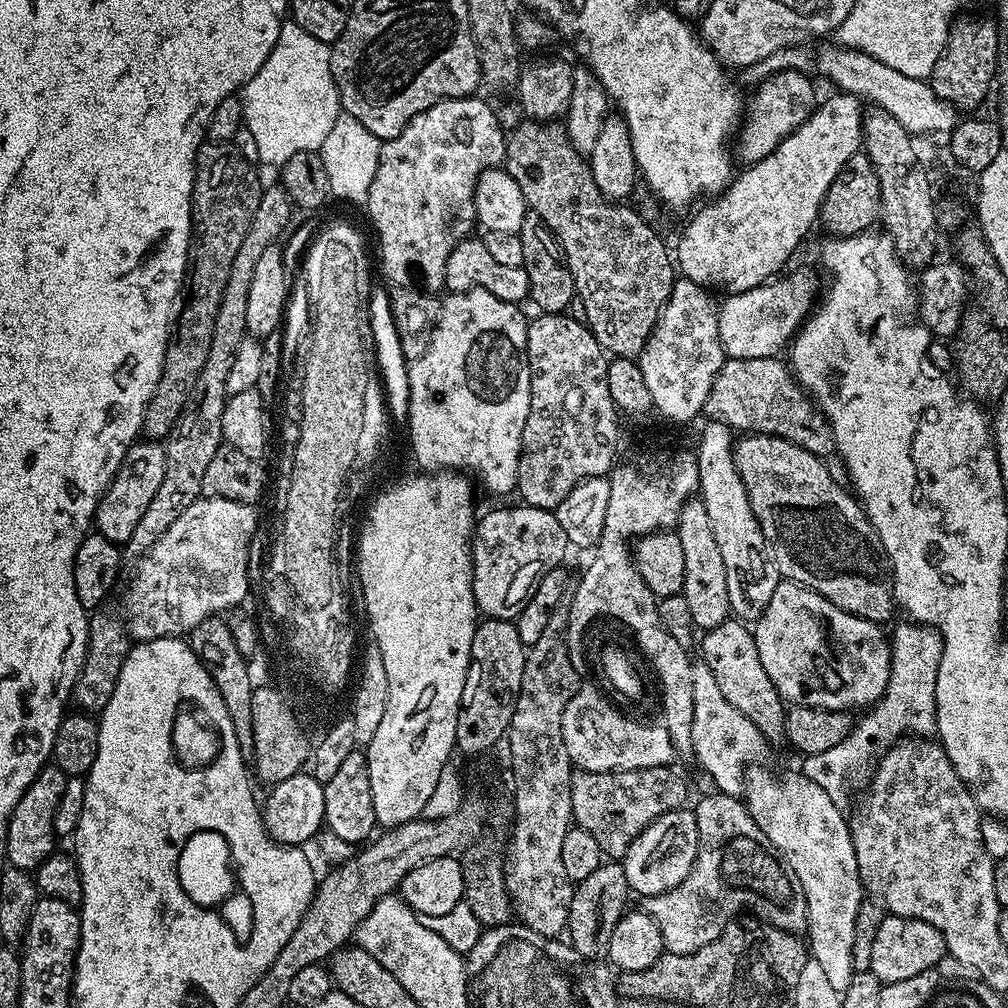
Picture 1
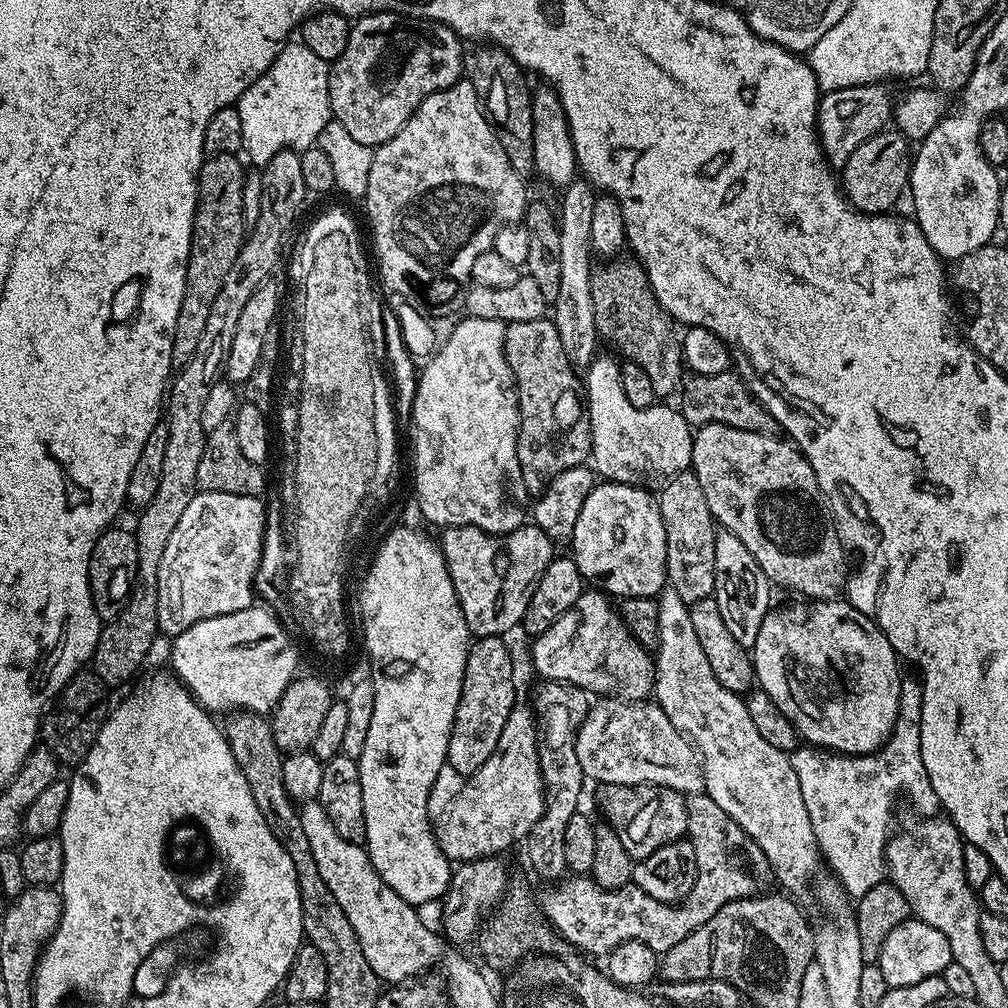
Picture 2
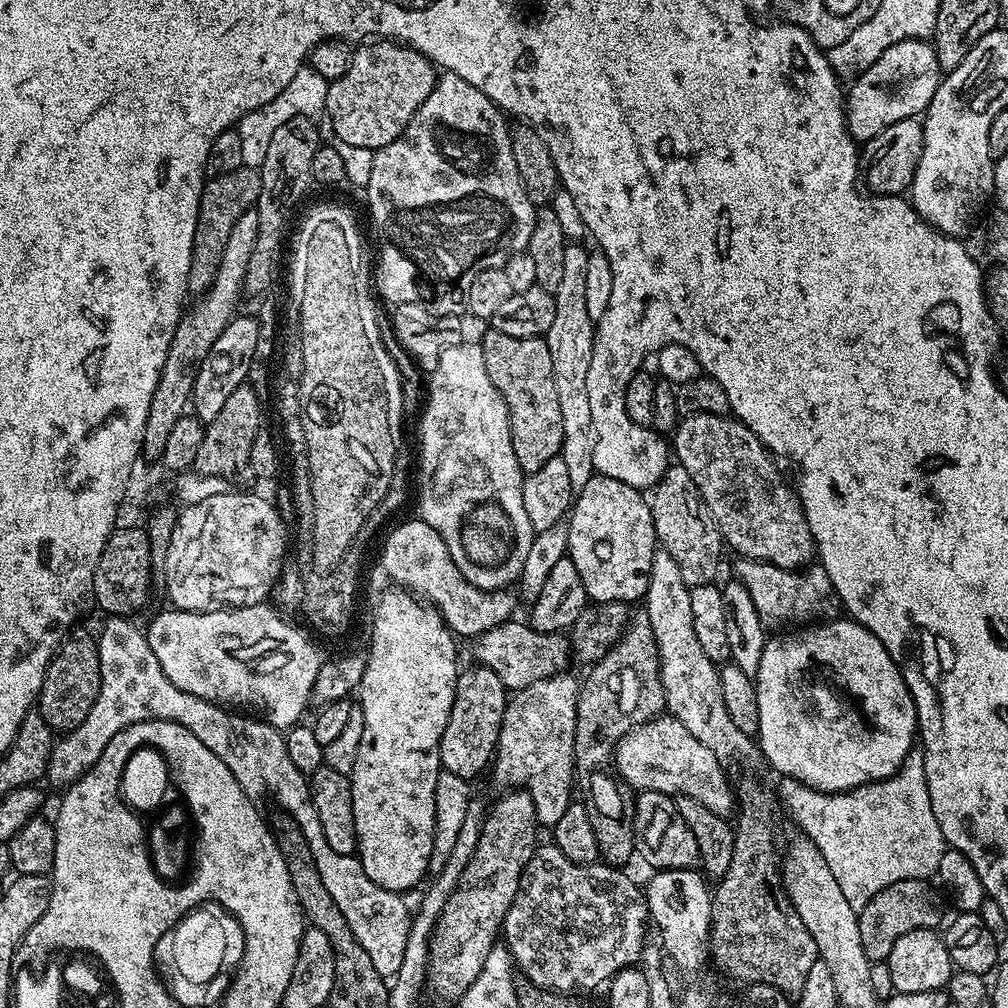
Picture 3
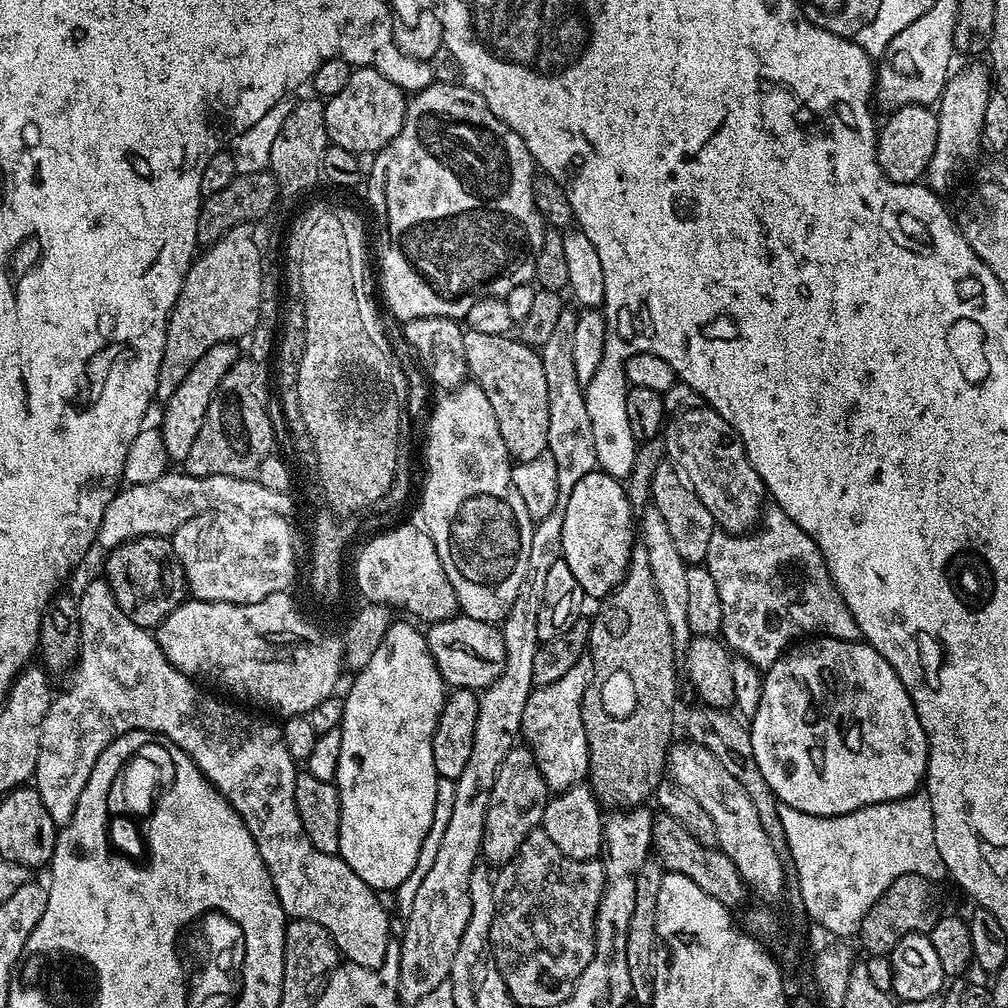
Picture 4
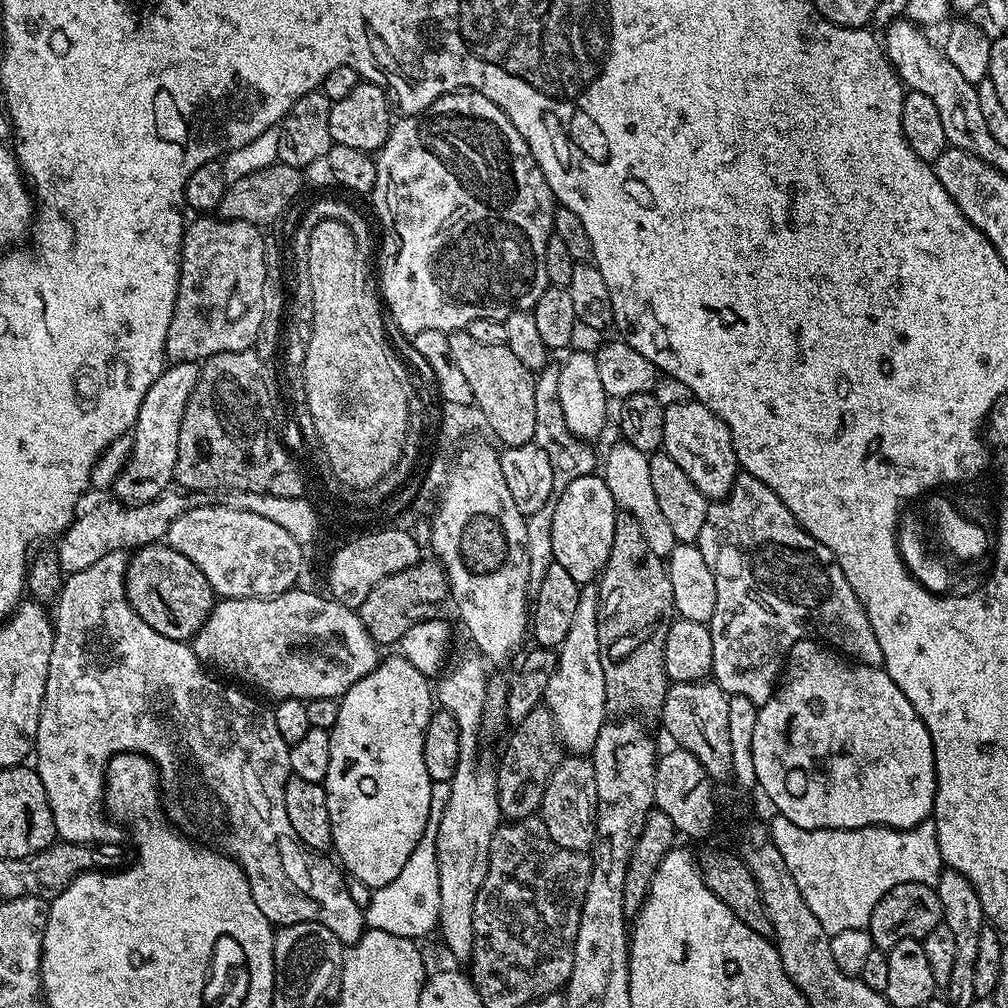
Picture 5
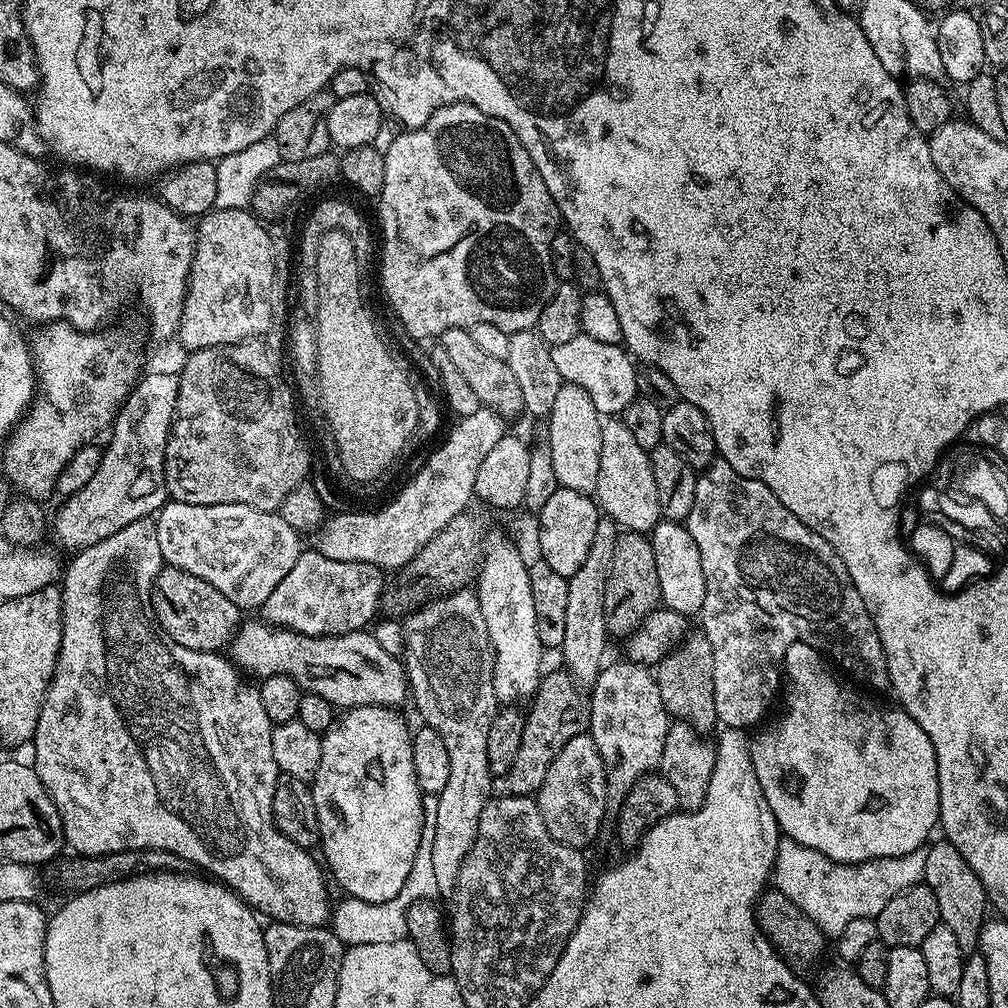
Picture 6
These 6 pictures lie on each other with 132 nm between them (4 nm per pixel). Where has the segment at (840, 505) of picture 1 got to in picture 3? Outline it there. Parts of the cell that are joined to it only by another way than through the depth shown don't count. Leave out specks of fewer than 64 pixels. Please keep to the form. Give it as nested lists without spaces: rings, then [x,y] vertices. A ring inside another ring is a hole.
[[[709,412],[688,414],[677,423],[674,433],[674,456],[679,467],[690,474],[694,486],[700,492],[704,505],[710,510],[714,522],[718,526],[723,543],[728,544],[740,558],[749,560],[765,560],[779,568],[803,569],[814,560],[814,545],[810,526],[804,517],[797,493],[788,489],[786,481],[780,477],[776,469],[777,461],[764,443],[754,435],[745,424],[727,415],[715,416]]]

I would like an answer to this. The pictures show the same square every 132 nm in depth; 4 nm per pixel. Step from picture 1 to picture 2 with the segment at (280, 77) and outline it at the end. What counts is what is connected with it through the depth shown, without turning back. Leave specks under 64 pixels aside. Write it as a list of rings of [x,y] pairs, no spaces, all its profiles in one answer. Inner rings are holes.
[[[289,42],[284,49],[274,58],[270,70],[259,76],[236,101],[234,107],[238,110],[238,118],[242,118],[242,149],[243,155],[252,159],[251,163],[263,166],[274,158],[274,154],[289,150],[303,150],[311,148],[317,143],[322,128],[326,126],[332,116],[330,94],[328,93],[329,61],[318,58],[310,46],[303,42]]]

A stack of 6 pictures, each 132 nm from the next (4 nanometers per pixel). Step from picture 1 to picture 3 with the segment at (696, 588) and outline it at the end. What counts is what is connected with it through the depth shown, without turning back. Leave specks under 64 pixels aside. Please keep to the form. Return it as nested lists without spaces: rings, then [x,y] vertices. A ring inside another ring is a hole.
[[[679,466],[668,467],[663,478],[651,489],[650,503],[659,547],[674,558],[678,574],[682,574],[682,582],[686,582],[691,589],[713,583],[720,568],[722,537],[690,474]]]

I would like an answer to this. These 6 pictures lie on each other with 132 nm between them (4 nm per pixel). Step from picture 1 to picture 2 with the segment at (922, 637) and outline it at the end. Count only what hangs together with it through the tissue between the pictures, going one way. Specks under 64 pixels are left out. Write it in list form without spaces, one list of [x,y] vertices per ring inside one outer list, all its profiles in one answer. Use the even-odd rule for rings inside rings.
[[[913,678],[900,681],[900,705],[898,718],[888,735],[888,741],[869,756],[845,756],[838,752],[817,750],[812,746],[798,746],[790,753],[794,774],[798,774],[798,786],[802,786],[802,802],[806,802],[806,814],[810,814],[810,826],[814,826],[816,840],[823,857],[832,866],[831,872],[839,880],[849,897],[859,898],[873,886],[885,883],[886,865],[884,849],[888,847],[892,828],[892,807],[905,792],[918,807],[937,803],[934,790],[928,781],[926,766],[922,766],[922,690],[921,681]]]

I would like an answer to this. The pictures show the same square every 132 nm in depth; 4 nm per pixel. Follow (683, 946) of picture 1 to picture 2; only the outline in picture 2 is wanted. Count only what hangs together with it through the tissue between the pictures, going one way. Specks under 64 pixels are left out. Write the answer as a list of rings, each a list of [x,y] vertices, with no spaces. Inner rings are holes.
[[[701,794],[685,796],[684,801],[688,811],[687,839],[692,841],[696,859],[696,881],[686,899],[678,904],[663,904],[658,902],[658,898],[650,898],[650,894],[646,894],[634,883],[621,888],[600,888],[591,875],[569,875],[567,878],[561,879],[555,886],[545,887],[548,889],[545,890],[544,897],[541,895],[538,900],[545,921],[551,925],[563,943],[565,940],[570,944],[568,946],[592,958],[596,958],[594,956],[607,957],[608,953],[614,951],[619,944],[625,944],[631,940],[642,942],[646,946],[650,946],[650,950],[663,954],[670,950],[670,946],[678,946],[678,942],[682,942],[682,938],[694,934],[694,930],[698,930],[698,926],[710,922],[710,918],[714,918],[714,914],[718,914],[718,910],[722,910],[722,906],[726,906],[726,902],[763,893],[767,889],[764,887],[768,883],[770,885],[773,883],[772,867],[766,854],[762,854],[758,842],[754,842],[750,838],[750,834],[746,834],[746,830],[742,830],[742,826],[738,826],[738,822],[734,822],[734,818],[730,818],[730,814],[726,814],[726,810],[721,810],[714,803],[714,798]]]

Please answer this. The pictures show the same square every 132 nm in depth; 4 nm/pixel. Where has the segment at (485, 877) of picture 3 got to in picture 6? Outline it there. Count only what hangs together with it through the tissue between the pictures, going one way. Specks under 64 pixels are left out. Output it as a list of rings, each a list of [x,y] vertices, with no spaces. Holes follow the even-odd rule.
[[[567,671],[552,672],[541,675],[540,684],[531,697],[532,709],[527,709],[522,730],[522,742],[518,755],[510,765],[510,770],[503,777],[507,795],[532,796],[542,786],[550,762],[558,758],[558,750],[575,736],[583,736],[590,728],[590,708],[580,697],[581,689]]]

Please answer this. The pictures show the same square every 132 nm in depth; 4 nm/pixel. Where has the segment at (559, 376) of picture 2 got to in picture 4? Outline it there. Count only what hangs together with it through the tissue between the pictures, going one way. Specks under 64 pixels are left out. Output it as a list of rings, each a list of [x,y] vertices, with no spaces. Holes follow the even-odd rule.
[[[468,330],[464,341],[468,375],[482,386],[482,394],[490,398],[508,455],[516,462],[530,462],[530,458],[538,458],[547,452],[550,394],[546,394],[546,370],[542,370],[539,351],[511,335],[478,334]]]

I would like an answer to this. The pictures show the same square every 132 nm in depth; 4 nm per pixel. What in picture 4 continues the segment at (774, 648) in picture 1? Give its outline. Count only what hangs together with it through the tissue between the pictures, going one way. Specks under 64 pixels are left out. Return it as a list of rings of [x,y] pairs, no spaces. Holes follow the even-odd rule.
[[[833,636],[808,638],[803,642],[793,643],[766,669],[763,677],[762,702],[758,702],[758,710],[750,718],[754,762],[758,762],[762,778],[766,778],[766,783],[770,785],[770,790],[780,804],[794,806],[794,810],[802,810],[815,816],[845,816],[866,806],[906,798],[925,783],[928,771],[928,739],[922,730],[922,722],[918,722],[914,702],[906,686],[902,686],[902,678],[898,678],[894,666],[890,666],[890,662],[886,662],[886,658],[882,658],[882,654],[878,654],[878,650],[874,650],[871,644],[860,640],[835,640]]]

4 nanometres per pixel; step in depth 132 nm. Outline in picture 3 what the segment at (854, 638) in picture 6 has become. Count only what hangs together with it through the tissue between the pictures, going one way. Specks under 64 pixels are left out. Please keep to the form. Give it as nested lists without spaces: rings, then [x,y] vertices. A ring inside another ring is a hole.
[[[740,558],[735,562],[737,563],[735,579],[746,586],[750,602],[754,602],[754,610],[765,629],[780,630],[785,626],[808,626],[813,622],[834,620],[841,615],[840,599],[837,598],[834,586],[824,568],[819,566],[808,566],[803,570],[779,568],[767,564],[765,560],[747,558]]]

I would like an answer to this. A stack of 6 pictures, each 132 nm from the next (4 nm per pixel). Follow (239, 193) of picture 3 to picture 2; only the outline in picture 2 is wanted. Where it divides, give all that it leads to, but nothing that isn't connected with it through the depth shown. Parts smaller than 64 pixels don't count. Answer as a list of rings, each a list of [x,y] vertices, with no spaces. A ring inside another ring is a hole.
[[[236,154],[209,155],[200,165],[196,177],[196,213],[192,223],[192,241],[186,266],[186,290],[182,294],[182,310],[178,310],[178,322],[172,335],[173,365],[183,366],[192,361],[198,350],[198,341],[202,338],[202,329],[206,327],[210,305],[218,298],[218,290],[222,290],[222,282],[226,282],[226,274],[230,274],[230,266],[234,266],[234,258],[238,258],[240,248],[244,244],[246,225],[242,218],[243,180],[245,165],[240,165],[241,157]]]

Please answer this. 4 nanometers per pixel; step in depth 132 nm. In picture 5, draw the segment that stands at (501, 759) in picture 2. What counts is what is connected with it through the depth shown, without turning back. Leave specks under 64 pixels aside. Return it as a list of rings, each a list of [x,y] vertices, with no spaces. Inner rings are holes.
[[[581,587],[578,611],[574,613],[566,638],[558,645],[556,669],[544,691],[543,703],[548,713],[554,718],[556,735],[559,736],[561,745],[572,754],[591,753],[592,747],[596,745],[598,734],[604,729],[606,717],[609,715],[606,702],[606,678],[602,674],[602,658],[598,650],[598,592],[595,587]]]

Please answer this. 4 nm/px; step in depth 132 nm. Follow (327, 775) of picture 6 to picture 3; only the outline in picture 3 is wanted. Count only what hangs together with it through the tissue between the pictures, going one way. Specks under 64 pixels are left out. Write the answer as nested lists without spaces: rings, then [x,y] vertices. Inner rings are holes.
[[[392,590],[388,592],[376,604],[376,613],[372,616],[372,645],[366,651],[366,663],[362,682],[358,689],[358,706],[362,710],[362,742],[358,742],[358,758],[354,758],[354,770],[351,774],[352,797],[354,798],[354,830],[356,831],[356,850],[362,870],[378,886],[386,890],[401,894],[409,888],[415,888],[420,884],[419,880],[428,872],[428,863],[434,860],[432,847],[434,846],[434,830],[436,829],[436,807],[434,806],[434,786],[438,786],[438,774],[440,767],[440,743],[442,742],[442,730],[446,730],[446,722],[450,718],[450,710],[454,706],[456,697],[456,643],[457,637],[445,624],[439,612],[431,604],[417,598],[407,590]]]

